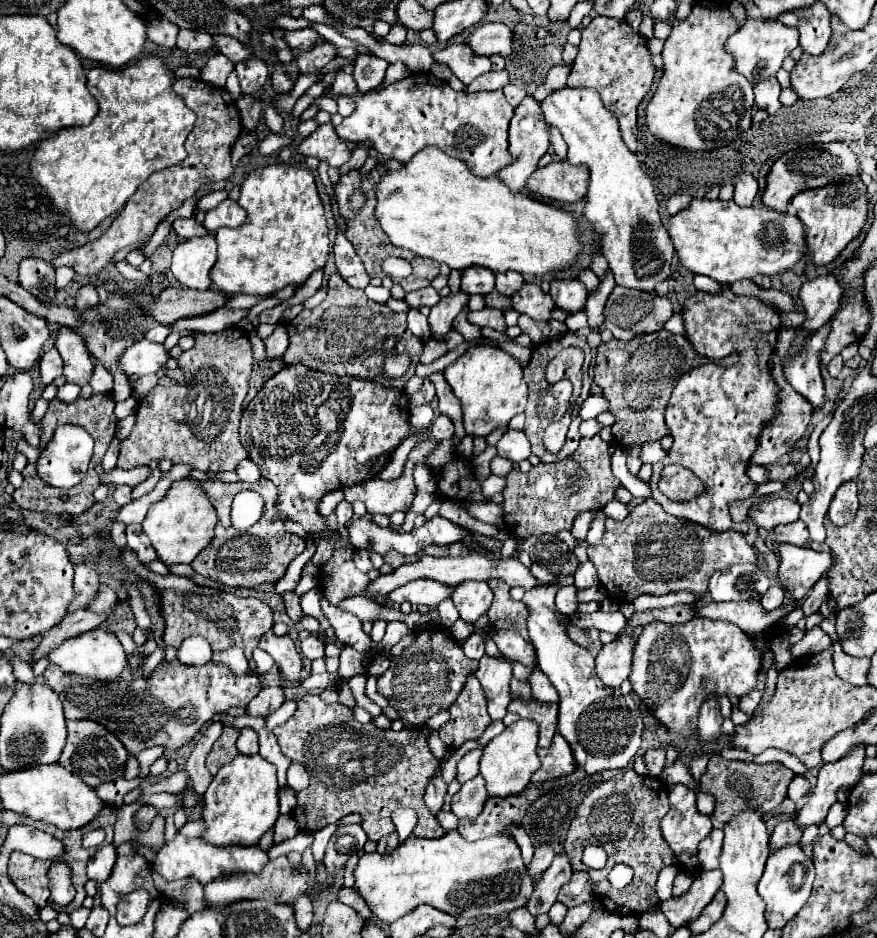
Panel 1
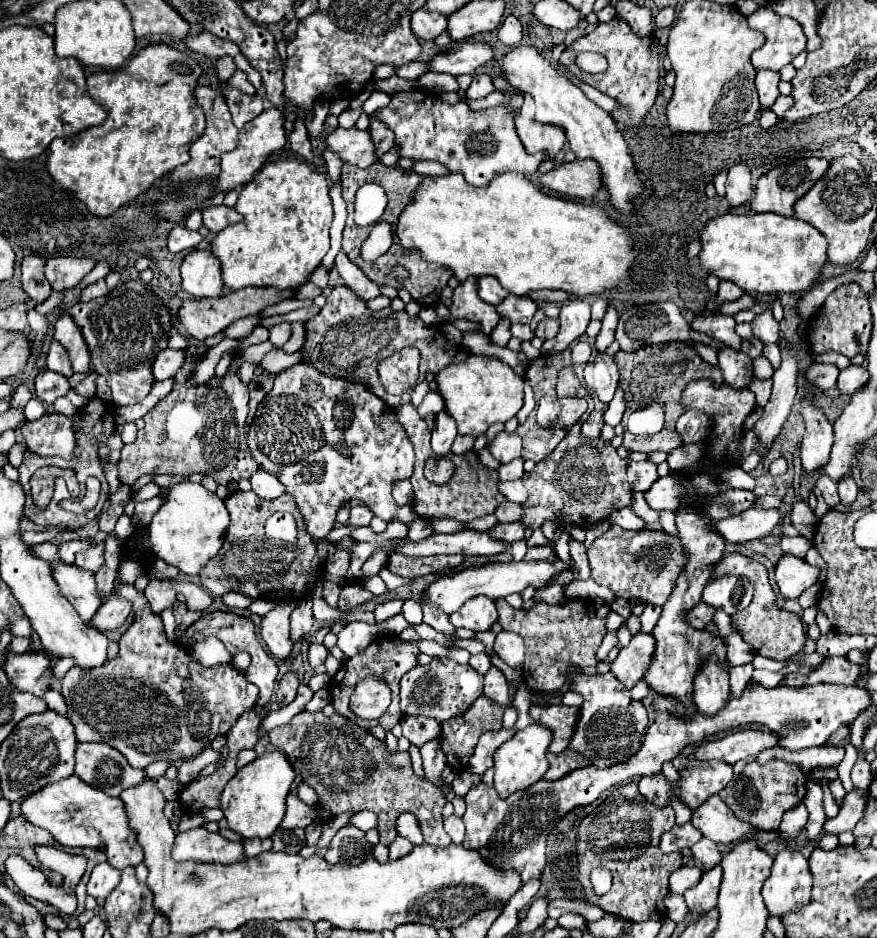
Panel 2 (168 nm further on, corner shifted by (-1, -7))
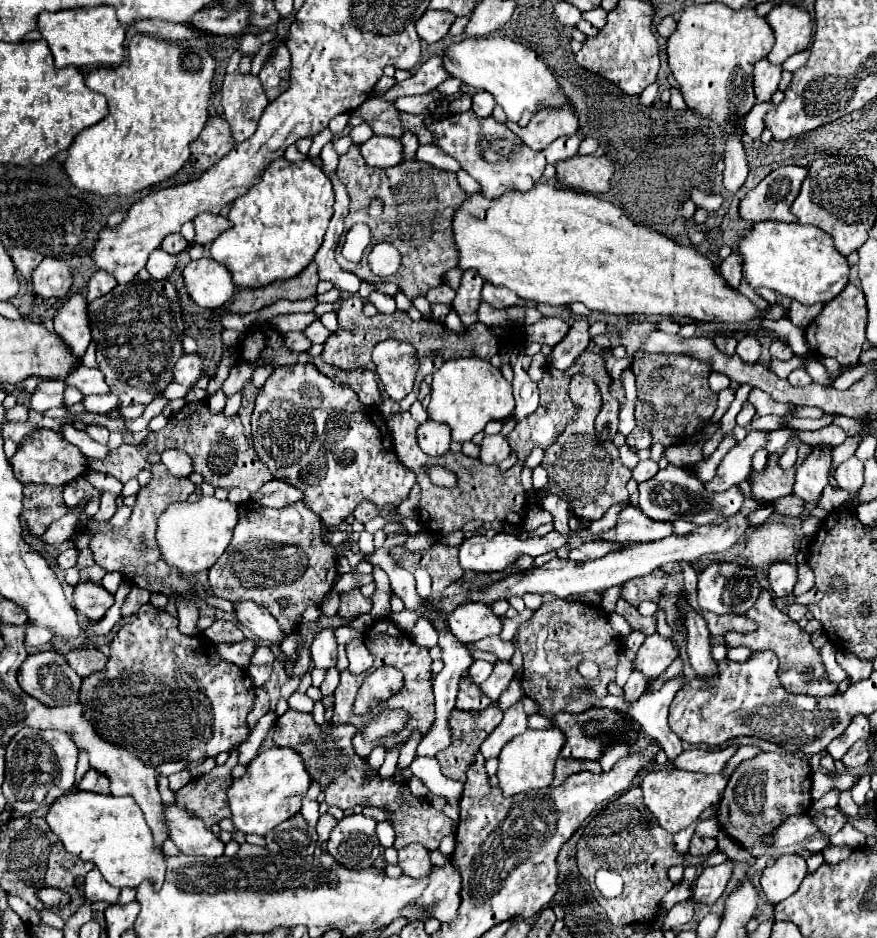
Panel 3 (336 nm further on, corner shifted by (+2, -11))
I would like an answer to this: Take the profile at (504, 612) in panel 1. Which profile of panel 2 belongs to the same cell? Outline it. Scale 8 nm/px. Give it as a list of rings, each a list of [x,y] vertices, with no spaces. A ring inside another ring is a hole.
[[[574,598],[562,604],[534,604],[528,612],[514,610],[506,600],[496,600],[500,614],[498,624],[504,630],[516,632],[524,638],[526,657],[522,666],[522,678],[532,692],[556,692],[564,686],[570,666],[586,668],[596,666],[596,650],[606,636],[604,620],[596,616],[596,604],[590,598]]]

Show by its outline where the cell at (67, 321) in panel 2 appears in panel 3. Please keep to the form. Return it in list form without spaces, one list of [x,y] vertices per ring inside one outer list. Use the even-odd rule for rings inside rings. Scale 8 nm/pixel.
[[[73,294],[63,308],[55,314],[55,334],[65,342],[73,356],[81,358],[91,342],[91,330],[87,320],[87,300],[83,294]]]

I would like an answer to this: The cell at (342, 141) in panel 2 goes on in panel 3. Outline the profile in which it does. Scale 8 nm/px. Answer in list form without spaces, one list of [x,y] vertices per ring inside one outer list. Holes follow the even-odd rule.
[[[373,136],[367,142],[359,144],[361,156],[369,168],[389,168],[399,164],[401,158],[401,142],[397,138]]]

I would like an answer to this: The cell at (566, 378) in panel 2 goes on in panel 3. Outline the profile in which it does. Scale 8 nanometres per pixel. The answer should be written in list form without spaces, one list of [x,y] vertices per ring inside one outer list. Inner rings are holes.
[[[575,374],[569,382],[569,398],[579,406],[579,412],[573,422],[567,424],[555,444],[545,450],[541,466],[547,470],[549,484],[543,488],[543,492],[567,500],[577,518],[593,522],[603,518],[611,506],[629,502],[625,484],[631,478],[631,470],[623,466],[619,450],[611,440],[599,440],[595,436],[593,420],[601,410],[601,394],[593,380],[583,374]]]

